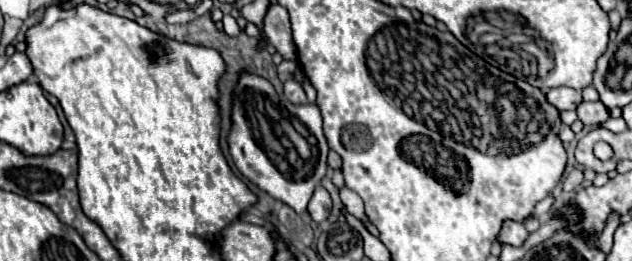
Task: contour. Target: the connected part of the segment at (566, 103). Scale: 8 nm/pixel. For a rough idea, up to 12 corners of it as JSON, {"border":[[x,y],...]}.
{"border":[[553,87],[545,97],[559,111],[577,109],[581,91]]}

